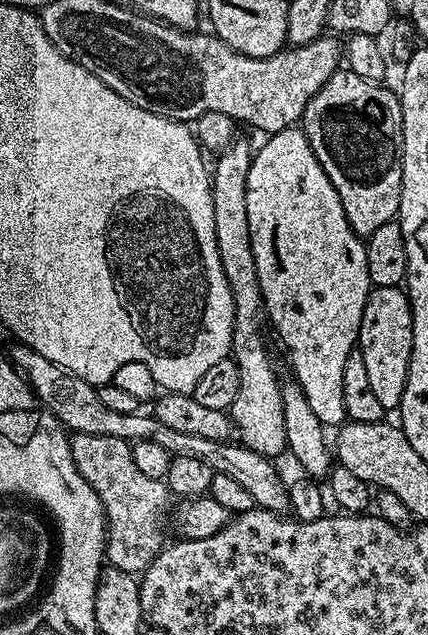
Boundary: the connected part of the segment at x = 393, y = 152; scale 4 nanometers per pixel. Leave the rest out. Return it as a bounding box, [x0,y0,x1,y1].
[301,69,403,236]

